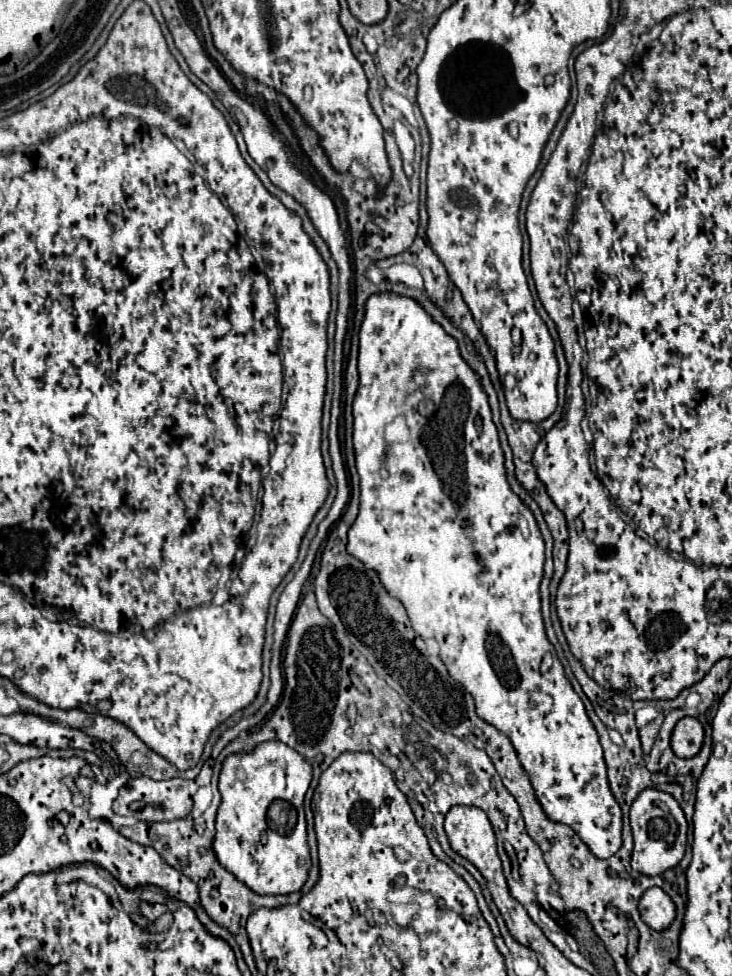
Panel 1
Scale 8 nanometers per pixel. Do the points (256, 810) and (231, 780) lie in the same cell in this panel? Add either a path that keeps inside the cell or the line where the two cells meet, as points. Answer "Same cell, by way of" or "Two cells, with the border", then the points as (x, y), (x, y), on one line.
Same cell, by way of (223, 785)

